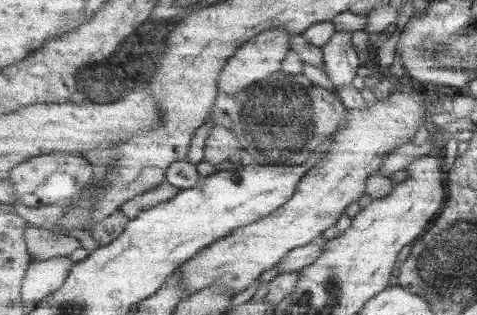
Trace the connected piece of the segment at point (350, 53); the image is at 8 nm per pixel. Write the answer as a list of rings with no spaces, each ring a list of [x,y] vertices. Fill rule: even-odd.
[[[338,32],[323,48],[327,69],[332,81],[341,88],[356,79],[361,66],[361,53],[357,50],[354,32]]]

